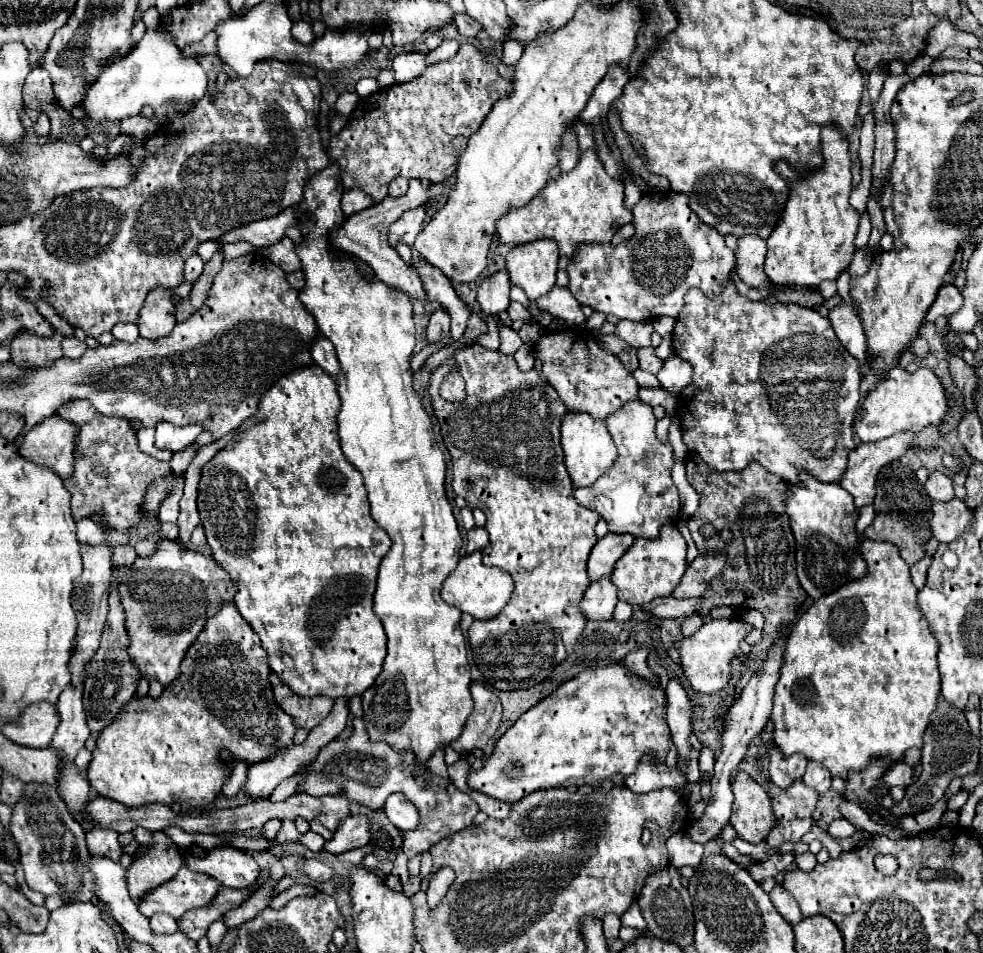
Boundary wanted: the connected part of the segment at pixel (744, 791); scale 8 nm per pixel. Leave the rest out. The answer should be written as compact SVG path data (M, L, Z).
M738 773L734 783L734 809L730 825L736 829L738 837L748 843L760 843L768 837L770 829L776 825L772 803L768 793L746 773Z

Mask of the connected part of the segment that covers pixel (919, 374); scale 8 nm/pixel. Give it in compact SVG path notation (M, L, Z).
M892 367L884 377L880 377L874 387L868 391L866 399L860 405L860 415L852 423L854 433L860 441L870 443L884 437L890 437L898 431L920 431L926 425L936 425L946 415L946 399L944 399L944 385L934 375L930 367L920 367L914 373L908 373L902 367Z

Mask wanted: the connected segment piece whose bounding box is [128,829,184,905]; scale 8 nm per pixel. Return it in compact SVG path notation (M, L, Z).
M134 829L134 839L148 847L148 851L128 869L128 893L138 905L144 895L136 897L136 891L148 893L170 881L184 865L184 857L178 845L172 843L164 831L148 833L146 829Z

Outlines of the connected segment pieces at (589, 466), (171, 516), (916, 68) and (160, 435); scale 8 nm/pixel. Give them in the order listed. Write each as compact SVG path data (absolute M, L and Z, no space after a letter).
M566 413L562 421L562 449L564 449L564 463L570 473L574 487L588 487L592 485L602 473L606 473L616 461L616 445L606 429L604 421L592 419L588 413Z
M178 478L174 491L161 503L158 520L161 523L176 523L179 514L179 501L183 495L184 479Z
M924 53L924 57L920 57L920 61L914 61L912 65L906 65L906 73L912 73L912 79L914 79L914 77L926 73L930 69L930 65L932 65L932 57Z
M160 421L156 425L156 447L170 449L170 451L182 451L190 443L194 443L196 437L202 432L203 427L198 424L174 427L168 421Z

